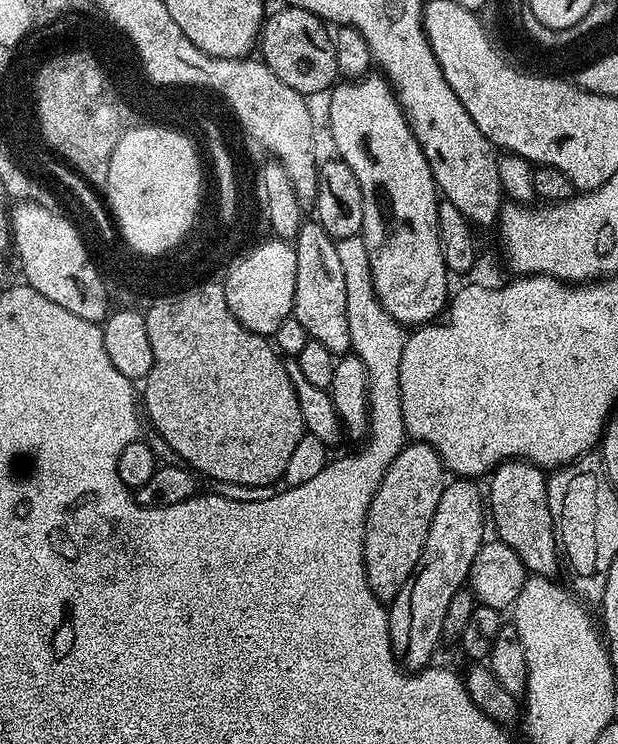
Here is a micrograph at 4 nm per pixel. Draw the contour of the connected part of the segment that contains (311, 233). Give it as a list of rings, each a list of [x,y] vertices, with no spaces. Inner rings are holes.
[[[308,218],[301,223],[294,247],[298,258],[298,274],[292,315],[302,322],[302,330],[306,330],[310,340],[322,342],[326,350],[339,358],[351,349],[352,343],[350,322],[346,322],[346,278],[342,278],[336,241],[326,234],[316,219]]]

